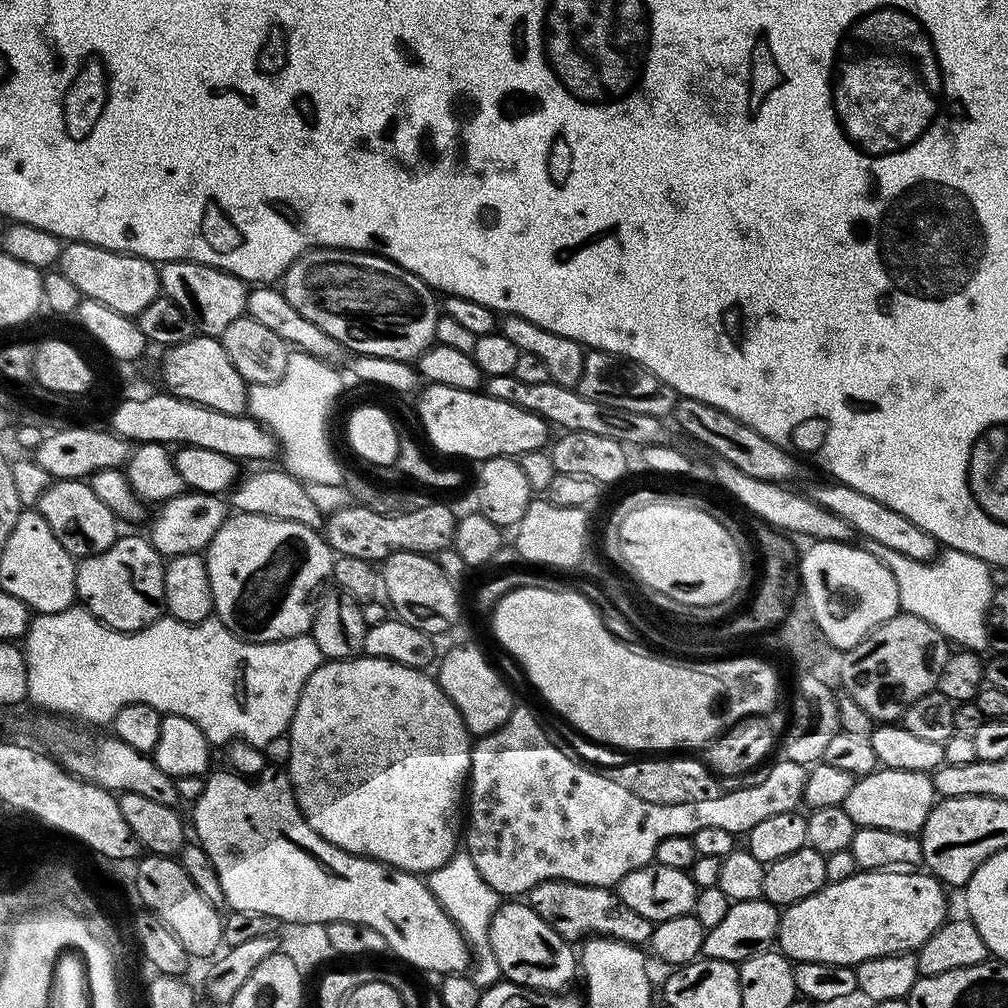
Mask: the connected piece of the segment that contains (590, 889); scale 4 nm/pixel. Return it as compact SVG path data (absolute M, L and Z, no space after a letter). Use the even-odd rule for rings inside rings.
M547 880L526 893L526 903L532 907L534 914L538 914L538 918L542 918L542 922L550 922L550 926L554 926L554 930L558 930L558 934L569 942L592 937L644 946L652 939L652 920L642 918L642 914L634 914L634 910L630 910L630 906L626 906L626 902L622 902L622 898L611 888Z

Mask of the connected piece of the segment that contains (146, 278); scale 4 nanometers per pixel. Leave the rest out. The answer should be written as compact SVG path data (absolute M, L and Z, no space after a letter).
M68 242L61 247L58 270L66 274L66 279L78 286L81 297L85 300L102 302L102 306L110 306L110 310L118 310L118 314L135 317L150 302L154 302L156 296L161 295L160 269L153 261L141 256L131 256L128 252L111 252L108 248L99 248L93 244L81 244L79 242Z

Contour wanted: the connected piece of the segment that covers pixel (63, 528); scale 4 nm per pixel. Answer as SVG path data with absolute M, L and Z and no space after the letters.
M58 480L53 482L42 494L38 511L46 522L50 522L50 530L54 530L54 538L62 542L62 546L74 558L83 558L102 554L118 538L118 521L116 515L94 494L91 483L84 480Z

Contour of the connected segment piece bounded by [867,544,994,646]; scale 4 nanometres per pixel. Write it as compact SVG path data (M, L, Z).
M868 544L867 550L887 566L890 574L894 574L900 606L907 615L930 622L930 626L942 633L945 640L957 640L960 643L957 645L967 645L964 644L967 640L975 638L976 624L985 623L994 591L993 569L985 560L951 550L941 551L934 560L906 558L906 554L898 554L898 550L877 544Z

